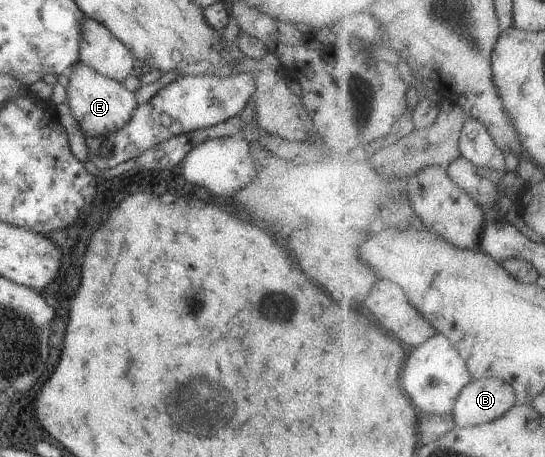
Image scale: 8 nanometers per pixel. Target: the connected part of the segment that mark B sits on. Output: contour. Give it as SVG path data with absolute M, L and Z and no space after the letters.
M485 378L467 385L453 415L461 428L481 426L504 417L517 405L513 385L500 378Z

